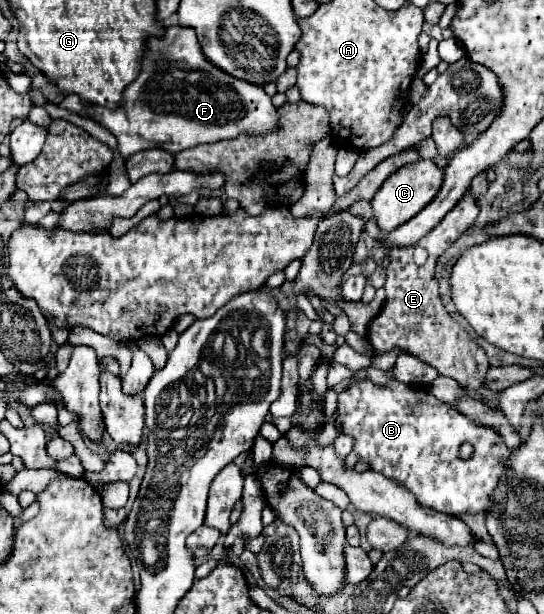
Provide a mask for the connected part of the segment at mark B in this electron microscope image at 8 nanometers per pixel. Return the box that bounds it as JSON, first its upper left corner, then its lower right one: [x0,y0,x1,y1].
[338,378,510,516]

